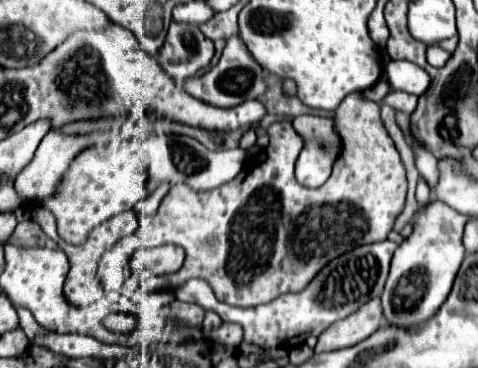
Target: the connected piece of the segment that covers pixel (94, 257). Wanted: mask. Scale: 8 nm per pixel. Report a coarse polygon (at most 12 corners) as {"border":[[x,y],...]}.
{"border":[[125,211],[95,227],[83,245],[53,235],[71,261],[67,301],[91,305],[103,297],[97,263],[139,227]]}

